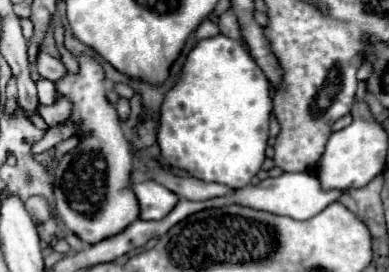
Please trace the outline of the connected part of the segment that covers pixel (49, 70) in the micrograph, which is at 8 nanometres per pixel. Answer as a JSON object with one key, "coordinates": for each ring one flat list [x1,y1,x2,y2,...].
{"coordinates":[[42,52,40,56,38,56,38,62,36,62,36,68,38,68,38,72,40,72,40,76,44,76,44,78,48,78,48,80,60,80,60,78,64,78,66,76,66,66,62,64,62,60,58,60,58,58,54,58,54,56,50,56,50,54,46,54,46,52]]}

